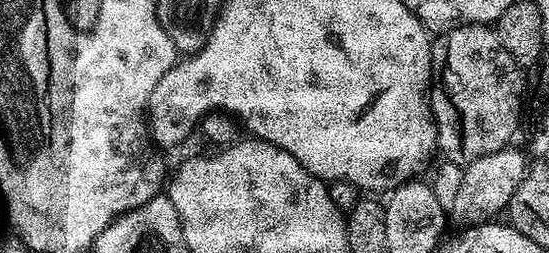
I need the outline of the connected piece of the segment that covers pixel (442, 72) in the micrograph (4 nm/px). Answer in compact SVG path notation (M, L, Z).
M460 24L444 33L442 44L433 44L433 78L428 95L437 125L437 147L446 161L466 166L484 155L504 149L517 132L521 120L521 100L525 96L525 81L520 64L503 50L496 31L488 24Z

